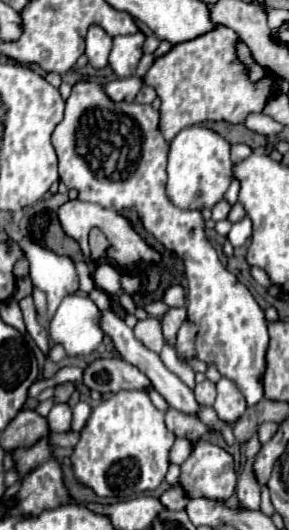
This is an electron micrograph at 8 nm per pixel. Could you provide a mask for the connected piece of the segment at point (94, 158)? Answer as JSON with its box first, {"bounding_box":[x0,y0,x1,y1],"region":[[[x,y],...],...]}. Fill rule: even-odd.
{"bounding_box":[54,82,268,406],"region":[[[80,82],[72,88],[70,98],[66,100],[64,120],[54,130],[54,146],[58,152],[60,180],[68,190],[78,190],[82,202],[100,204],[104,208],[132,208],[142,216],[144,228],[164,244],[164,248],[176,252],[186,266],[188,290],[186,290],[186,320],[182,322],[176,336],[176,352],[180,358],[196,358],[204,364],[214,364],[218,372],[234,380],[238,390],[244,394],[248,406],[256,406],[264,398],[262,376],[266,372],[266,348],[268,348],[268,320],[264,310],[258,306],[250,290],[238,282],[238,278],[226,270],[218,260],[216,250],[210,246],[204,220],[198,210],[180,210],[166,198],[166,154],[168,144],[162,138],[158,128],[158,112],[150,104],[136,102],[112,102],[104,88],[92,82]]]}

